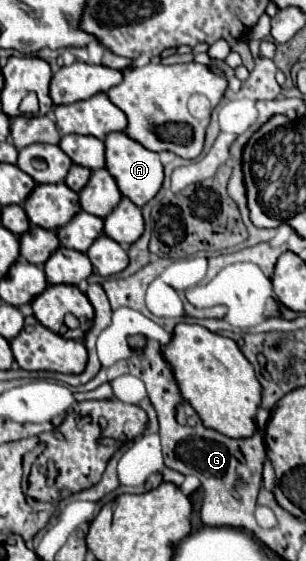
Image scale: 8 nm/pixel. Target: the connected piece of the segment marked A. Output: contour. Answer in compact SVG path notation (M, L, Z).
M111 132L105 140L105 154L107 154L107 170L117 180L117 186L125 198L129 198L139 208L145 206L161 188L163 184L163 164L157 152L147 150L137 140L129 138L125 132Z

